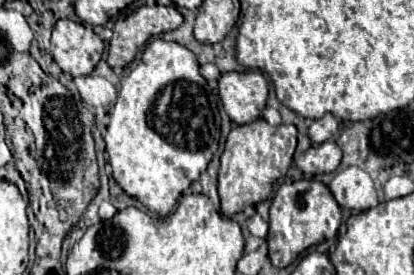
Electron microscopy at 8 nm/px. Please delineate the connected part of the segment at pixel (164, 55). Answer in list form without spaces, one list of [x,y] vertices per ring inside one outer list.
[[[152,40],[148,42],[140,64],[130,72],[130,76],[122,78],[118,90],[118,102],[110,114],[110,124],[106,128],[106,152],[110,158],[114,180],[120,188],[140,200],[152,214],[168,216],[174,204],[178,202],[180,194],[190,188],[194,180],[206,170],[208,162],[212,160],[214,152],[218,150],[220,140],[220,122],[218,122],[218,102],[212,94],[212,88],[198,72],[196,56],[176,44],[166,40]]]

